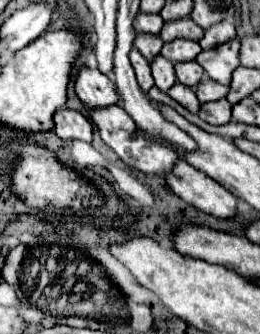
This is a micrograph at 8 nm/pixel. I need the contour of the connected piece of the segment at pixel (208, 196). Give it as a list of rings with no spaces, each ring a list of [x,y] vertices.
[[[182,158],[174,162],[174,168],[166,172],[164,178],[174,194],[178,194],[190,206],[206,214],[212,214],[218,218],[230,218],[238,212],[234,194],[230,194],[210,176],[192,168]]]

